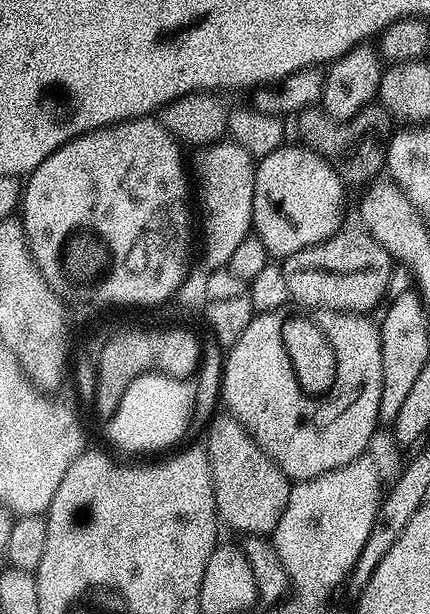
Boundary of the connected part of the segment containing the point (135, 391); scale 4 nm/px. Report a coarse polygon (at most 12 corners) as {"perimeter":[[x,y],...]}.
{"perimeter":[[149,373],[131,382],[112,442],[163,450],[186,437],[191,378]]}

